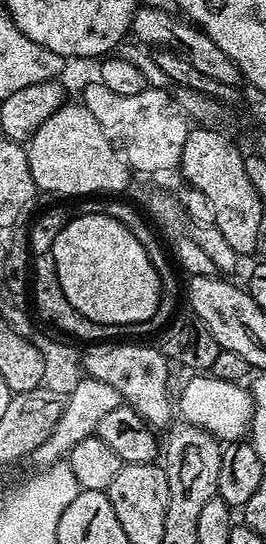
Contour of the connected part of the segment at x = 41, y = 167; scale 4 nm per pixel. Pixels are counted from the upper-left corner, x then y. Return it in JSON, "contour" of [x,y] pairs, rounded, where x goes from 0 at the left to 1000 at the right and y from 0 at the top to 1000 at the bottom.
{"contour":[[[316,191],[222,197],[207,213],[162,226],[102,263],[117,324],[143,351],[274,357],[259,360],[380,360],[462,347],[485,335],[489,314],[459,285],[425,278],[421,265],[414,248]]]}

